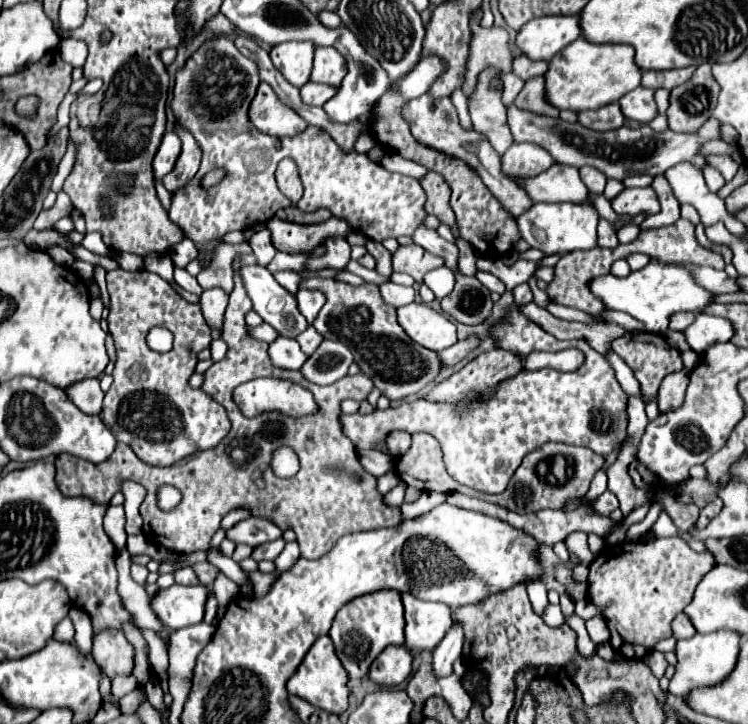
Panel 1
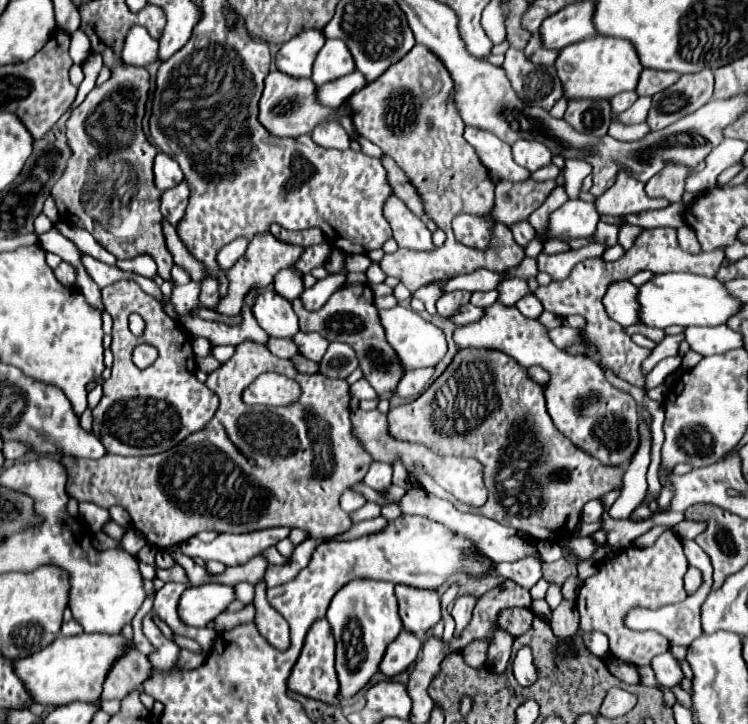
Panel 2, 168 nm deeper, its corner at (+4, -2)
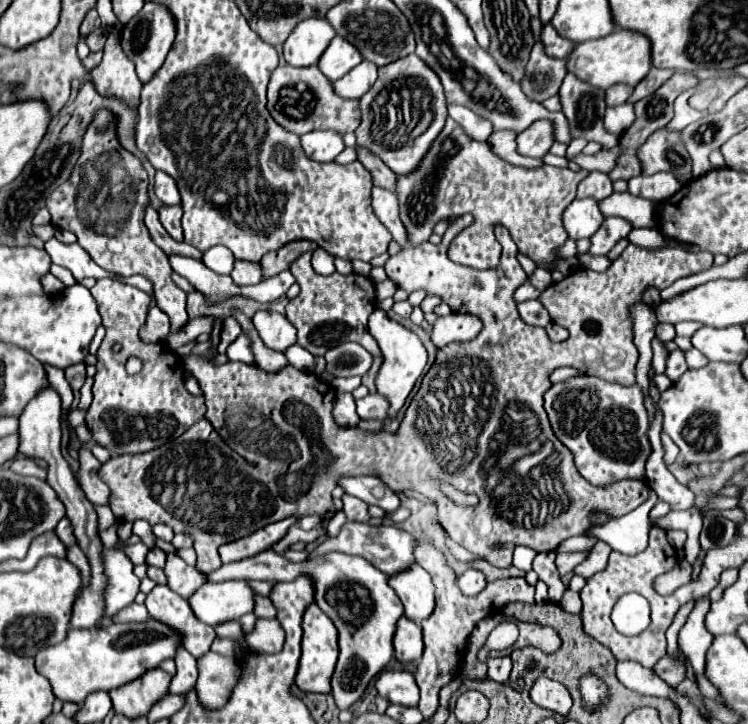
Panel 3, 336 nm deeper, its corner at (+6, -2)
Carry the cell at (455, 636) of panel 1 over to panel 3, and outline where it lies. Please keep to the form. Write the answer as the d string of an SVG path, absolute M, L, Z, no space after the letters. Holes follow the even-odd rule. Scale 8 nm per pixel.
M467 569L461 577L459 577L459 589L465 593L465 595L477 595L481 593L485 587L487 587L487 581L485 581L485 575L477 569Z

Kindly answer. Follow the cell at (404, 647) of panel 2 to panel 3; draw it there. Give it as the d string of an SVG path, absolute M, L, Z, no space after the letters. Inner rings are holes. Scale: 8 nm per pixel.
M405 615L397 621L397 631L393 637L395 645L395 659L401 663L417 661L423 653L423 639L421 639L421 625L413 623Z

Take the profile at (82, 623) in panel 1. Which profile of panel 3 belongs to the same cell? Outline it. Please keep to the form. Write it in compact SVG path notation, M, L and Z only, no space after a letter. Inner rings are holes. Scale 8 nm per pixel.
M71 545L71 547L67 547L67 559L81 571L81 577L83 577L83 587L85 587L85 583L87 583L87 571L89 571L89 567L87 567L87 559L83 559L83 551L79 551L75 545Z

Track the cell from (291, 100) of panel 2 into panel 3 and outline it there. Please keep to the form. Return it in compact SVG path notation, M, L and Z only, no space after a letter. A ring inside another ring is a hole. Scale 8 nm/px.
M279 65L271 75L269 91L267 91L267 109L271 117L285 129L303 135L315 129L331 129L337 133L355 131L361 123L359 101L343 99L333 91L333 83L319 71L317 65L311 67L291 67Z

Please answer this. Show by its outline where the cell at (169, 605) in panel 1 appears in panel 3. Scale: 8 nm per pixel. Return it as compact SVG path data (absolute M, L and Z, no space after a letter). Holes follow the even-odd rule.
M249 581L205 583L191 595L189 605L197 619L215 627L251 613L255 605L255 591L249 587Z

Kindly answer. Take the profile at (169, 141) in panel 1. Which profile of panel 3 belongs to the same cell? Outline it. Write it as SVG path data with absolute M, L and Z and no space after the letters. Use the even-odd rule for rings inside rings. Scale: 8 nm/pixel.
M157 171L157 175L155 175L155 195L161 199L163 205L179 205L181 203L175 181L171 177L167 177L163 171Z

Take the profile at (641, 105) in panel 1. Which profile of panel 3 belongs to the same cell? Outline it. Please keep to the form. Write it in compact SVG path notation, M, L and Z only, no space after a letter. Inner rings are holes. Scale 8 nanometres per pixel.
M623 83L609 87L607 89L607 105L621 105L621 103L625 103L629 99L631 91L633 91L633 87L623 85Z

